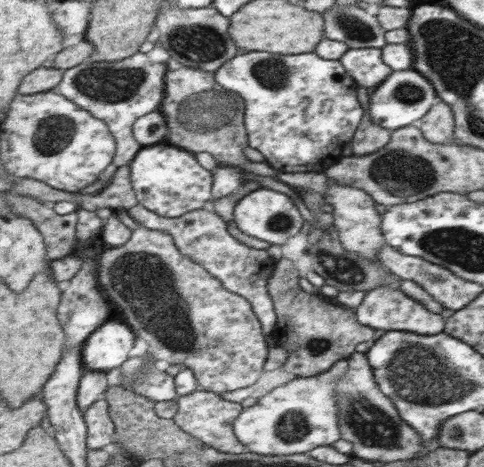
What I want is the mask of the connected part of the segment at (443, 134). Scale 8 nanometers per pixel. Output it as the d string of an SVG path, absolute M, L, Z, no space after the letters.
M438 103L438 107L434 107L430 115L426 115L426 123L420 123L420 127L430 143L456 144L454 115L446 103Z

